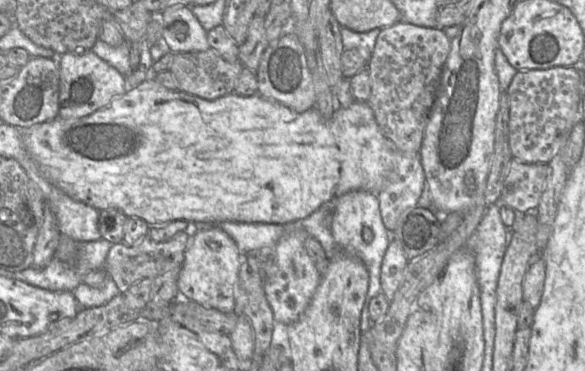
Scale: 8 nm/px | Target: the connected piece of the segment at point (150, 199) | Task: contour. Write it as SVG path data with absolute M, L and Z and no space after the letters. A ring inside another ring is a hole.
M155 78L144 80L137 87L125 92L120 97L115 97L104 107L87 116L68 119L56 117L48 122L20 130L23 133L23 143L28 153L47 180L55 186L73 199L89 204L98 210L114 208L127 217L142 218L150 226L166 224L174 220L275 224L286 224L300 220L309 216L324 203L350 191L378 192L384 186L393 168L393 150L397 150L381 132L368 102L355 101L347 108L341 107L336 110L330 119L325 119L315 108L297 113L281 103L262 97L258 93L248 97L230 93L215 100L206 100L183 91L166 89Z

